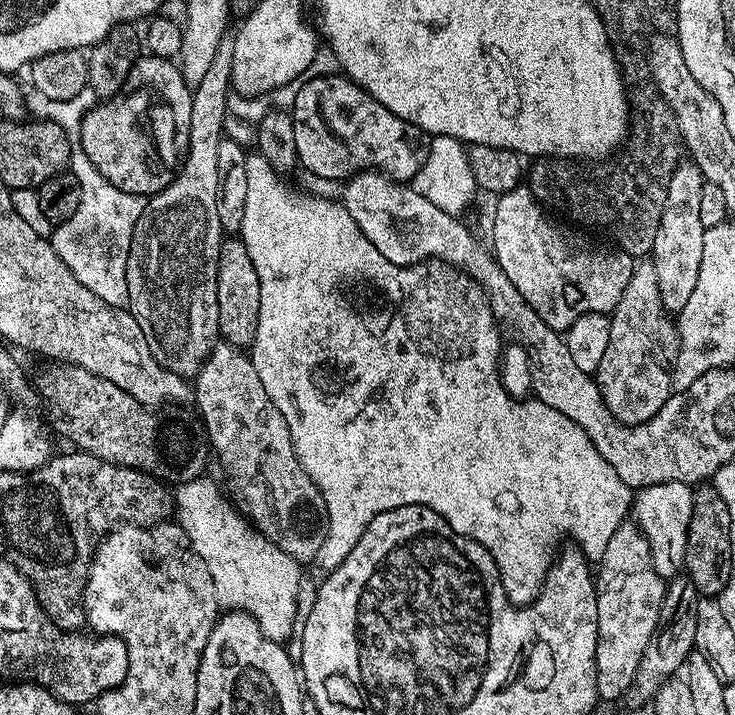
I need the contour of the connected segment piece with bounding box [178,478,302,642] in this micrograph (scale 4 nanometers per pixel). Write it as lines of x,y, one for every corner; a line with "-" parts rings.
197,478
187,481
184,493
178,496
178,523
188,535
188,542
192,549
206,562
210,570
210,578
214,578
216,602
221,609
245,612
254,617
262,634
271,640
287,641
287,636
292,632
292,626
297,625
296,606
299,603
299,582
302,577
301,561
295,560
286,554
272,540
267,540
260,533
259,528
253,526
239,511
232,509
230,501
224,497
224,492
214,481

